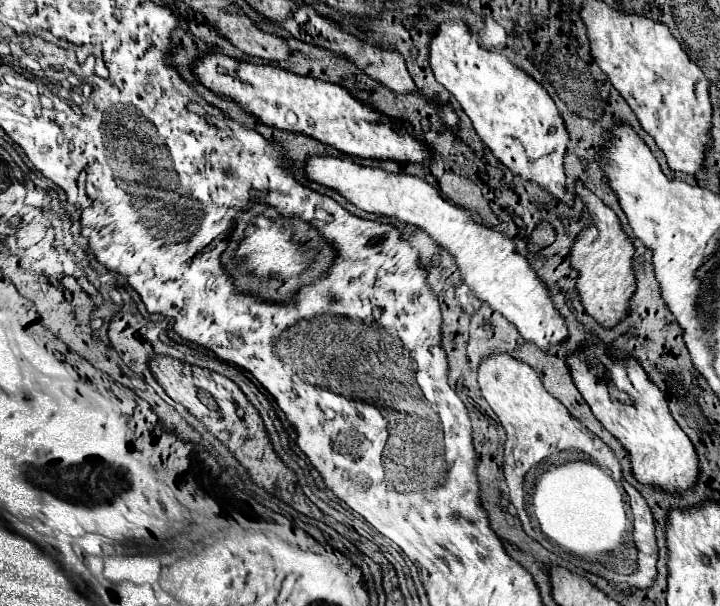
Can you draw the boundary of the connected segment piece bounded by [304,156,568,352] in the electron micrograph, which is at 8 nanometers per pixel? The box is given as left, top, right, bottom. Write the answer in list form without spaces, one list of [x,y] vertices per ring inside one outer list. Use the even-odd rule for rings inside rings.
[[[334,156],[308,158],[304,174],[310,182],[336,190],[340,196],[344,196],[348,202],[352,202],[364,212],[398,218],[406,224],[424,230],[438,246],[452,254],[454,262],[458,264],[460,276],[470,288],[470,292],[482,302],[486,302],[490,308],[500,312],[508,322],[516,326],[516,330],[526,342],[538,346],[542,352],[548,352],[552,346],[568,338],[568,328],[564,324],[562,314],[554,308],[548,288],[534,274],[526,258],[516,252],[514,242],[504,234],[474,222],[470,212],[444,200],[434,186],[426,184],[416,176],[392,174],[382,168],[356,164],[352,158]]]

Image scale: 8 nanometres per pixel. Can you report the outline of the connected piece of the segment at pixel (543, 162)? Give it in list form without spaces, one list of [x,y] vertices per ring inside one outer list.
[[[462,20],[442,24],[438,34],[432,36],[430,64],[436,80],[460,102],[472,120],[480,140],[510,172],[548,190],[566,206],[574,204],[572,194],[564,186],[564,156],[570,136],[554,100],[536,80],[514,66],[504,54],[480,46],[478,36]]]

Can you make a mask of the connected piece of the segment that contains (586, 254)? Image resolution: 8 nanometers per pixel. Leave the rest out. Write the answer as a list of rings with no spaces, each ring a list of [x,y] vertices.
[[[580,182],[576,184],[576,194],[582,196],[592,218],[590,228],[584,228],[574,240],[570,254],[572,268],[578,270],[576,292],[588,316],[592,316],[604,328],[614,328],[630,316],[630,300],[636,292],[636,276],[632,268],[634,246],[622,230],[618,216],[602,200],[598,200],[598,196],[586,190]]]

